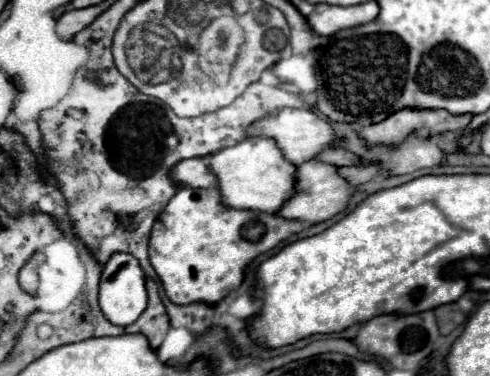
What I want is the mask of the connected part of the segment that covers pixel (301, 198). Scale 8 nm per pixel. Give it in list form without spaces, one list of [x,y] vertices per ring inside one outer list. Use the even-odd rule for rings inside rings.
[[[308,160],[304,164],[296,166],[294,196],[290,196],[282,204],[282,208],[276,212],[276,216],[284,218],[284,220],[298,220],[298,222],[306,222],[306,224],[318,224],[318,222],[330,220],[338,212],[342,212],[348,204],[350,194],[352,194],[352,186],[342,176],[336,174],[336,166]]]

